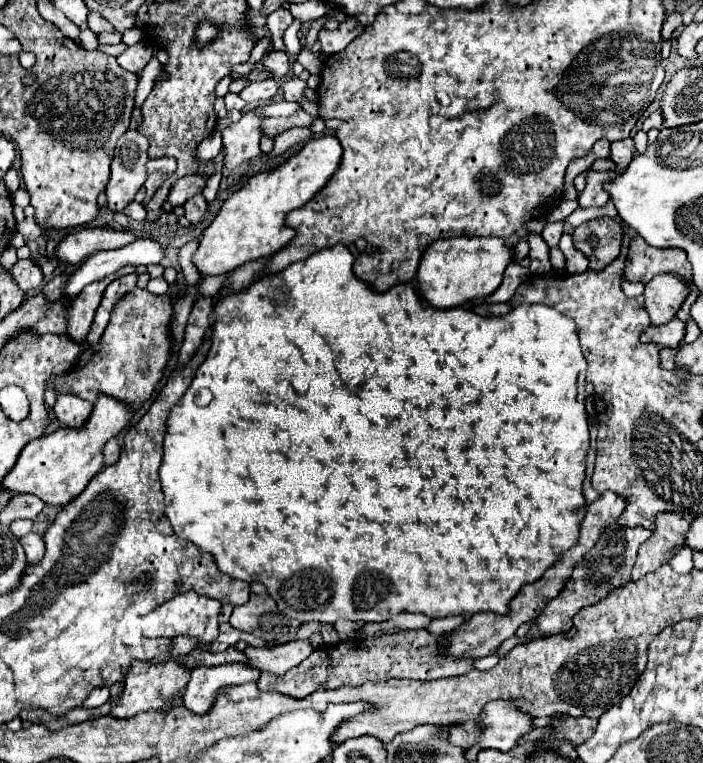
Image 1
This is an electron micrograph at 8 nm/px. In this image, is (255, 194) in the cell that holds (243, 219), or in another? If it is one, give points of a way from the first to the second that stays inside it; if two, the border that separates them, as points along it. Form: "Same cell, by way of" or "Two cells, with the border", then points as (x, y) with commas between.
Same cell, by way of (252, 211)

